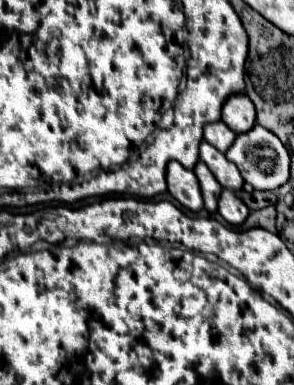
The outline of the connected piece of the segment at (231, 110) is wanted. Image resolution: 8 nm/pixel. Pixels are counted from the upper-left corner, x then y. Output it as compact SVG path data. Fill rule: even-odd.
M245 94L231 96L223 106L221 118L233 132L249 132L255 126L255 106Z

